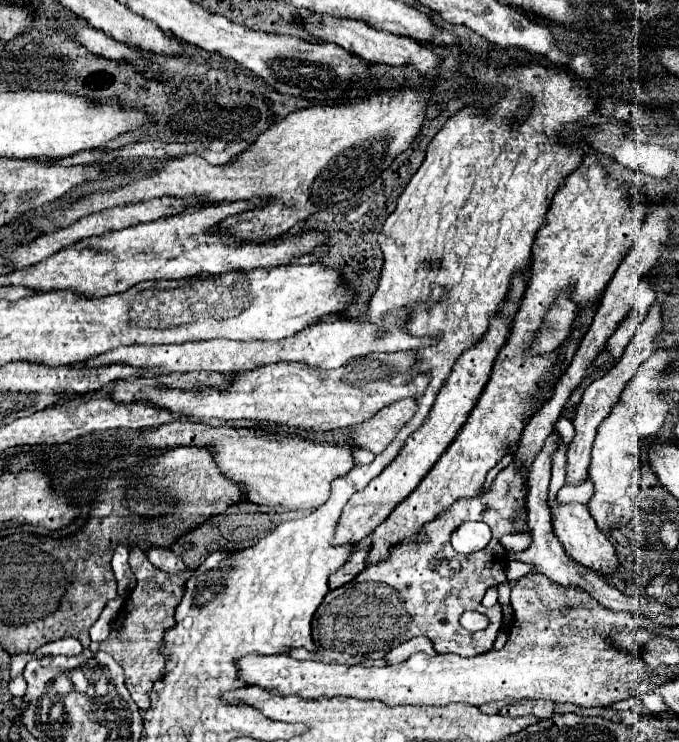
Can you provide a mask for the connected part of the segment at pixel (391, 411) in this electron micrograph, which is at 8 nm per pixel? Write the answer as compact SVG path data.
M402 398L398 402L392 402L390 406L374 414L370 420L350 428L350 442L354 442L354 446L358 448L366 448L374 454L380 454L394 438L394 434L398 434L398 430L406 424L406 420L412 418L414 410L414 398Z

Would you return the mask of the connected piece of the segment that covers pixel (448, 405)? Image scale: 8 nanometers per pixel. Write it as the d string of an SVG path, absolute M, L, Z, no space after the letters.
M528 274L524 278L520 278L520 276L514 278L512 290L510 290L510 302L506 302L506 306L502 308L502 314L498 314L498 318L492 318L490 330L486 332L486 336L476 346L466 350L462 354L462 358L458 358L452 374L448 376L446 384L442 386L436 402L434 402L434 410L426 418L426 426L416 430L406 440L398 458L378 478L374 478L364 490L354 494L350 498L350 502L344 506L340 524L336 528L336 538L334 538L336 544L358 544L366 536L370 536L370 532L390 514L390 510L394 510L394 506L398 502L402 502L418 486L418 482L428 474L430 466L434 466L434 462L444 454L446 446L450 446L450 442L454 440L454 434L458 434L458 430L464 426L470 410L478 402L482 386L488 382L488 376L490 376L492 364L498 356L498 350L502 348L502 344L506 342L506 338L510 334L510 322L520 306L520 298L524 294L526 282L528 282Z

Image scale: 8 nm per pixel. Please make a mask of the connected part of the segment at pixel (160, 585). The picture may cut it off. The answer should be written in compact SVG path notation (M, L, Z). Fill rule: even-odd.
M138 546L130 548L130 566L136 576L136 588L124 602L124 608L120 610L118 618L112 622L110 636L100 642L100 650L112 654L114 660L124 668L126 688L130 690L130 696L138 704L138 708L146 712L148 692L162 676L162 670L166 666L160 652L164 632L174 626L174 610L182 600L184 584L194 574L194 568L186 568L182 570L182 574L166 574L164 570L158 570Z

